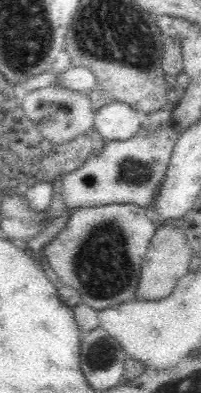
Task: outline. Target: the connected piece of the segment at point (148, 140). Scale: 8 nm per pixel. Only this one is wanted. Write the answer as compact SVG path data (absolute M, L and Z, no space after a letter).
M142 125L138 133L126 141L110 140L74 171L63 175L61 195L68 208L98 207L127 203L150 207L158 193L179 133L170 125L157 130Z

